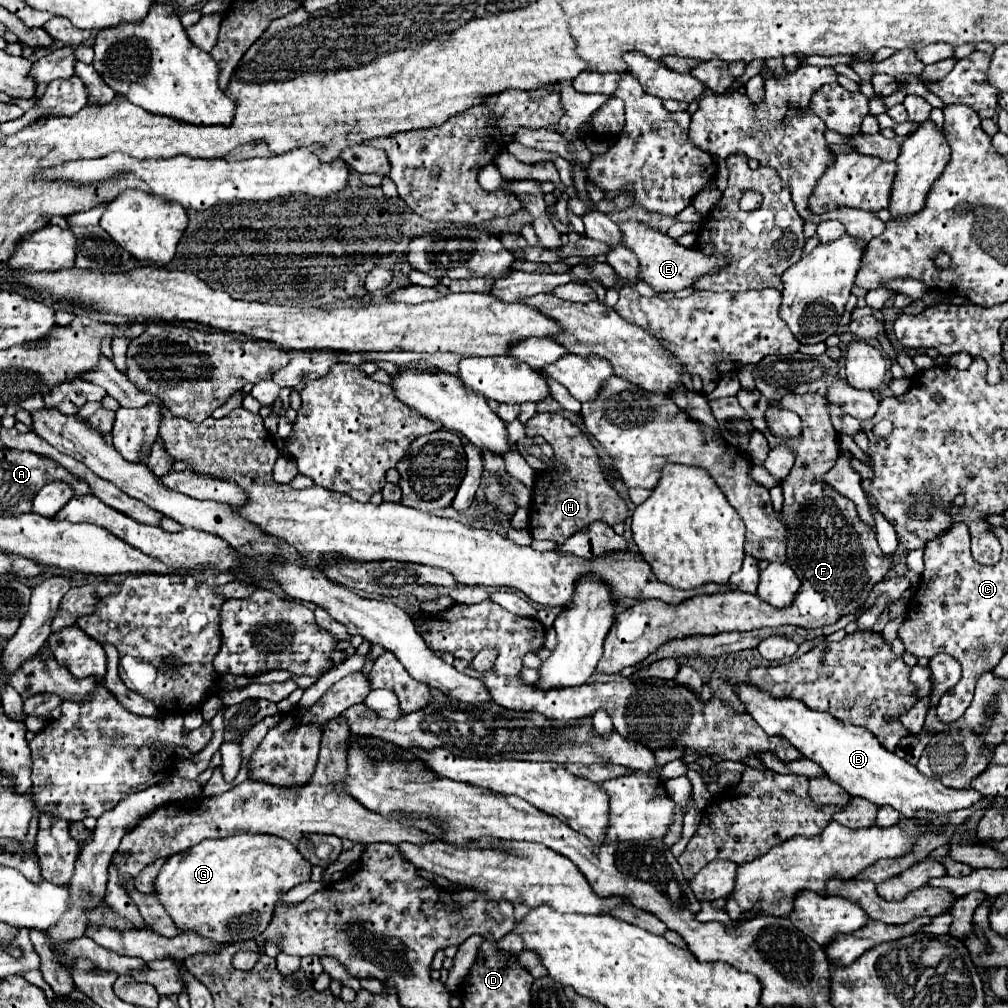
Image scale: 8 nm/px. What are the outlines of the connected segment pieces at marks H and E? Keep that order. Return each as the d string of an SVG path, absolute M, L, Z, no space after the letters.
M540 413L526 423L526 435L542 435L554 449L552 469L534 477L534 495L528 513L528 531L532 539L548 539L562 545L570 535L586 529L594 521L604 521L608 525L626 521L628 505L604 479L600 457L578 425L562 415Z
M626 221L620 225L626 245L636 253L640 259L640 277L646 281L656 293L662 291L680 291L686 287L694 287L694 283L708 273L718 273L728 265L728 255L706 255L698 249L686 249L678 245L668 235L654 231L638 221Z

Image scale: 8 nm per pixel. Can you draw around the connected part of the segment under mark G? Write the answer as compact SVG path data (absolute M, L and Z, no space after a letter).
M232 835L228 839L206 839L196 847L170 857L154 881L154 895L164 905L180 931L196 931L196 935L212 943L238 943L256 939L272 921L278 899L292 887L310 879L310 863L302 859L298 849L274 835Z

